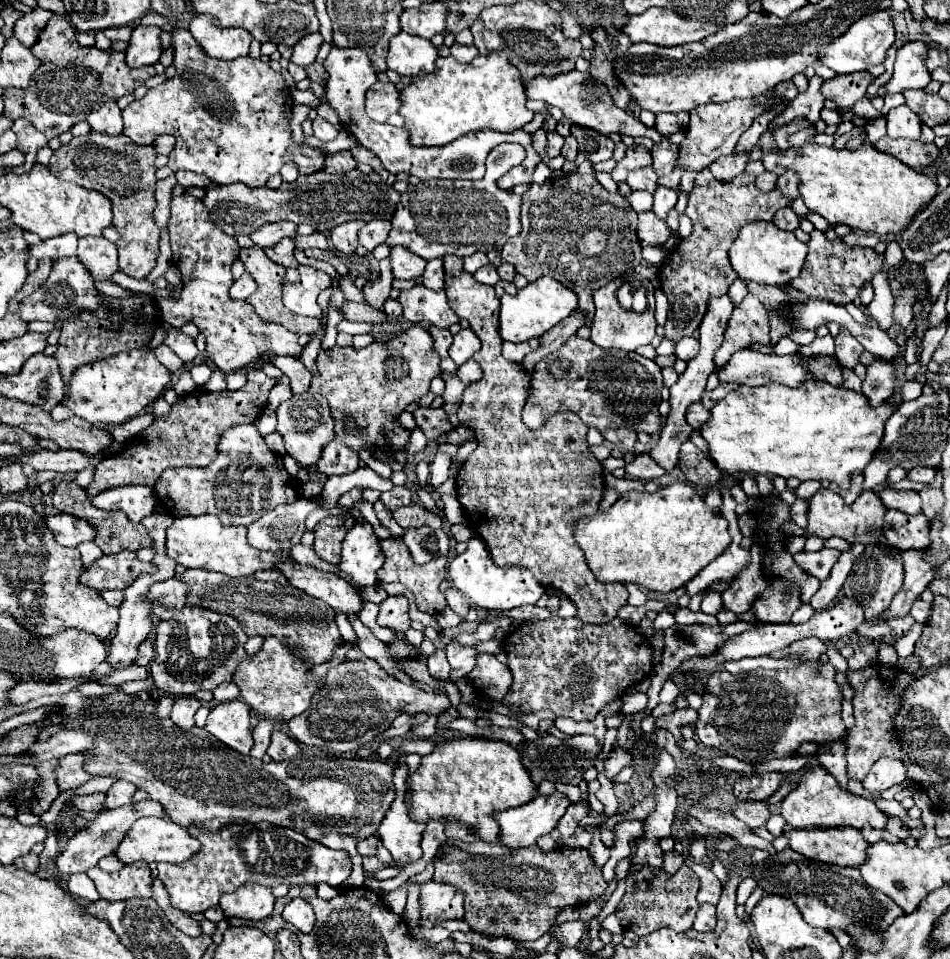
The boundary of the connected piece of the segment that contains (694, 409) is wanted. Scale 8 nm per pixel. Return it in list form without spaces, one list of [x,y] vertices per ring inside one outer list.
[[[701,402],[691,404],[691,408],[687,408],[687,424],[691,424],[693,428],[701,428],[709,418],[709,410],[703,408]]]

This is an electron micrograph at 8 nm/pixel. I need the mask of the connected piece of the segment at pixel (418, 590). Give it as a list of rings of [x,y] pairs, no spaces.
[[[395,538],[381,540],[381,548],[383,548],[387,560],[385,560],[385,564],[379,568],[379,572],[377,572],[379,582],[385,582],[385,584],[389,584],[389,582],[401,582],[405,588],[409,588],[409,590],[413,592],[415,602],[417,602],[417,608],[419,608],[421,612],[427,612],[427,614],[433,614],[433,616],[439,614],[439,612],[447,606],[445,596],[443,596],[443,592],[439,590],[439,584],[441,584],[446,577],[448,556],[440,556],[433,560],[433,562],[429,562],[429,564],[419,566],[419,564],[415,564],[415,562],[411,560],[411,554],[407,552],[407,546],[403,544],[403,540],[395,540]]]

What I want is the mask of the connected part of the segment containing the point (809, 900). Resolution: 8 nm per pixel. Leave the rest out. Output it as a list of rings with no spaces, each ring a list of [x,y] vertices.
[[[791,848],[767,856],[763,862],[751,866],[751,876],[757,880],[759,888],[765,894],[777,894],[791,898],[801,910],[801,916],[807,924],[819,928],[841,928],[845,930],[851,922],[863,922],[879,930],[887,928],[893,920],[903,916],[901,910],[889,896],[865,884],[859,868],[843,868],[833,864],[823,864],[803,854],[797,854]]]

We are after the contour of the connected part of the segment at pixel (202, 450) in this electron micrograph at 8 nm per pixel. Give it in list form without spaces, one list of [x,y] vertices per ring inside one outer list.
[[[253,368],[247,372],[247,384],[237,392],[195,392],[179,396],[179,400],[171,406],[169,414],[157,416],[153,424],[145,428],[129,446],[105,456],[99,468],[95,468],[93,478],[103,478],[103,490],[107,490],[127,484],[151,486],[155,484],[155,478],[163,472],[163,468],[169,466],[205,468],[217,456],[217,444],[221,434],[231,426],[255,422],[261,416],[261,410],[267,406],[269,390],[277,382],[279,380],[265,376],[261,368]]]

